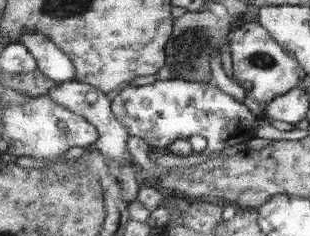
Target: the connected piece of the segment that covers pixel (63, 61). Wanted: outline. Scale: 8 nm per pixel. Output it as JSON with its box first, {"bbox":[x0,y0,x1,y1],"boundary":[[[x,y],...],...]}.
{"bbox":[22,33,76,83],"boundary":[[[22,33],[22,44],[38,59],[39,70],[59,83],[76,80],[72,58],[44,33]]]}

